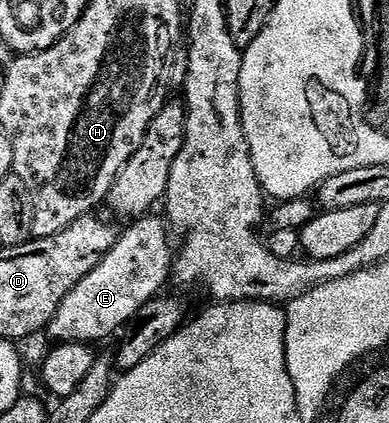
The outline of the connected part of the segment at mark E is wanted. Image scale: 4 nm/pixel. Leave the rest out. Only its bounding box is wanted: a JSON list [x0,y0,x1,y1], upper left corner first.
[46,216,173,343]

